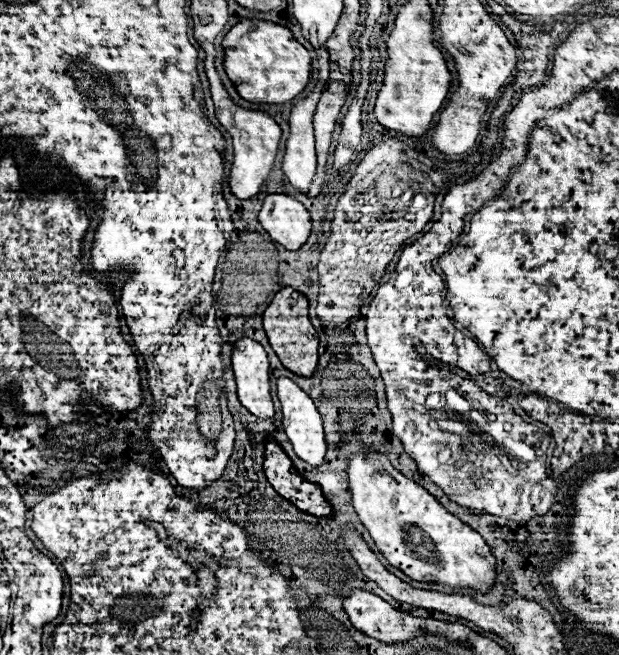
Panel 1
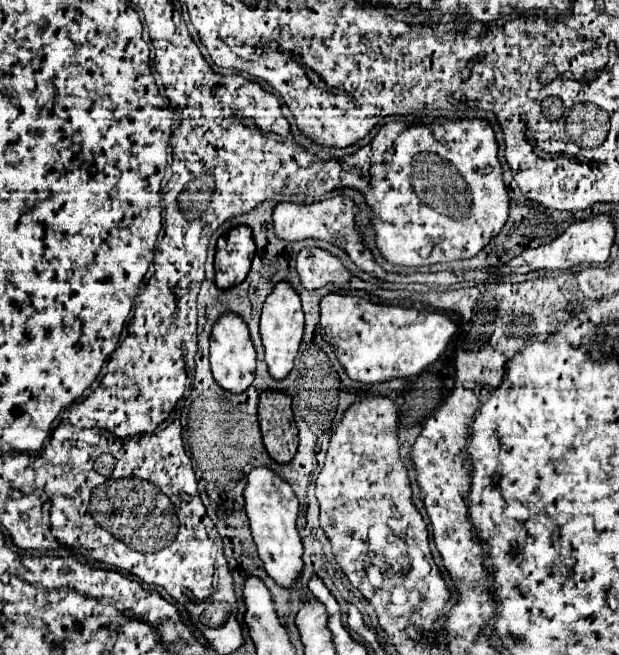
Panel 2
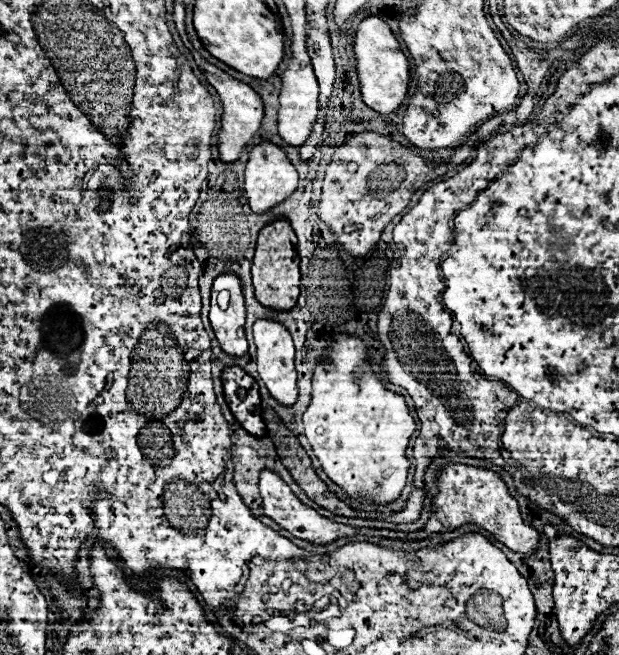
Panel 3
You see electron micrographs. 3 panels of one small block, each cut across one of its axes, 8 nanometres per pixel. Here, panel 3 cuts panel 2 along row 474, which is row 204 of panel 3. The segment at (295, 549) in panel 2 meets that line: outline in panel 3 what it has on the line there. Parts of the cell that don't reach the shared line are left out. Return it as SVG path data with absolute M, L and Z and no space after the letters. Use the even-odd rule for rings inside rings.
M262 142L252 148L250 160L246 164L246 184L244 184L252 212L256 214L268 212L268 208L274 208L276 204L284 202L296 188L298 188L298 172L276 144Z

